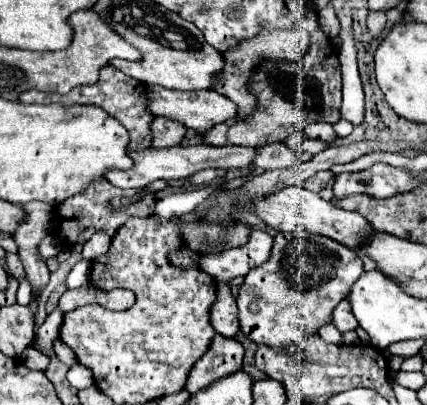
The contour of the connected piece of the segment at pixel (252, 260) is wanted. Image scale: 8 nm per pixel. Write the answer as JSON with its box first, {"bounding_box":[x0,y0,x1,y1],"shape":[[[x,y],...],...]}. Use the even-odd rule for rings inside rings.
{"bounding_box":[200,230,272,282],"shape":[[[252,230],[244,246],[230,248],[222,254],[202,256],[200,268],[208,272],[216,282],[228,282],[236,276],[246,276],[248,270],[264,264],[270,258],[272,236],[262,230]]]}

